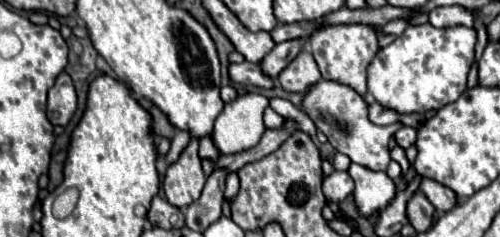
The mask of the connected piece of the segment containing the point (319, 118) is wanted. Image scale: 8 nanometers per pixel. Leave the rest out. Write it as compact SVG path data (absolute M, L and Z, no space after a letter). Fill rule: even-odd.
M321 79L319 83L311 85L307 93L303 95L301 109L311 117L311 121L317 125L319 131L325 133L329 143L339 151L345 153L353 163L365 165L373 171L385 171L391 157L389 157L389 139L391 135L403 127L403 123L395 123L391 127L379 127L373 125L367 117L367 103L365 99L353 91L351 87L335 81Z

